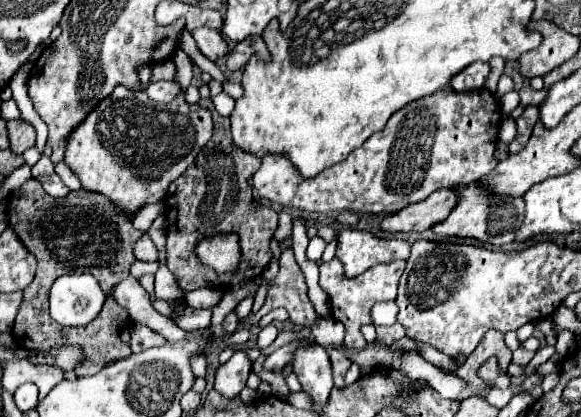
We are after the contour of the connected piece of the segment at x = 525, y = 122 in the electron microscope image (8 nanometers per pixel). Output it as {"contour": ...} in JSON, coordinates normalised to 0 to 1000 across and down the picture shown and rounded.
{"contour":[[[914,252],[914,257],[904,257],[900,276],[890,285],[893,319],[890,319],[886,338],[880,338],[880,348],[876,348],[876,353],[880,353],[880,367],[893,367],[893,362],[907,348],[907,338],[910,338],[910,324],[914,324],[914,309],[917,309],[921,290],[924,290],[921,257],[917,257],[917,252]]]}

